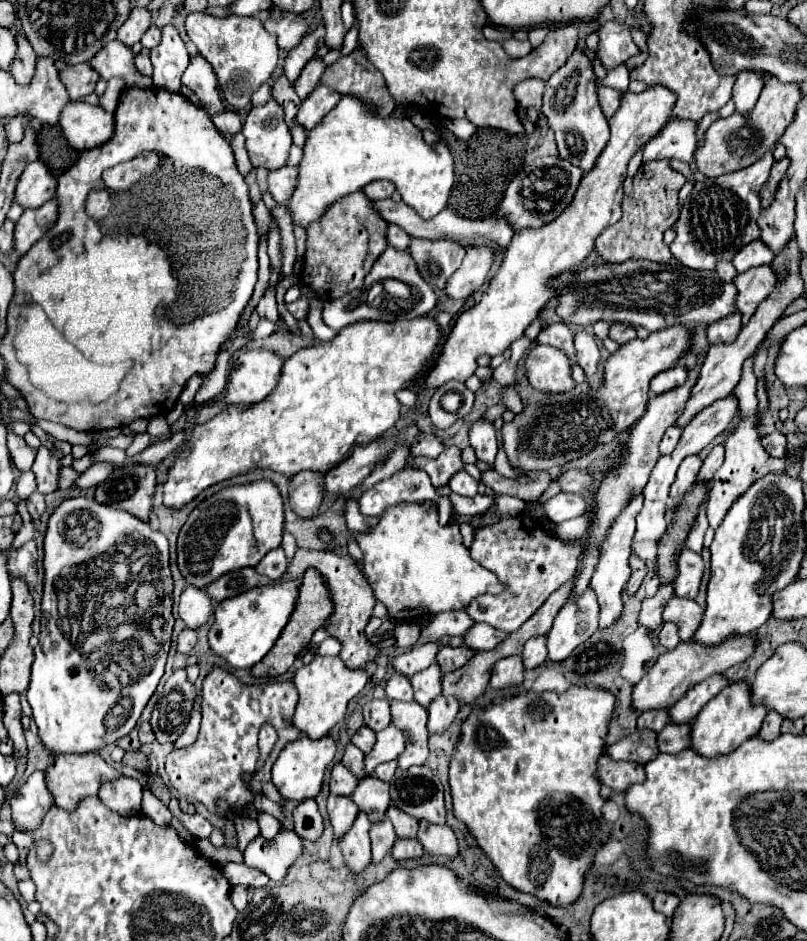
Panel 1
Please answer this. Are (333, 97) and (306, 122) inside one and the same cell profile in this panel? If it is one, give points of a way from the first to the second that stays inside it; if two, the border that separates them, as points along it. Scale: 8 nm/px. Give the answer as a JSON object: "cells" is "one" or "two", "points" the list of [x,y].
{"cells":"one","points":[[321,109]]}

